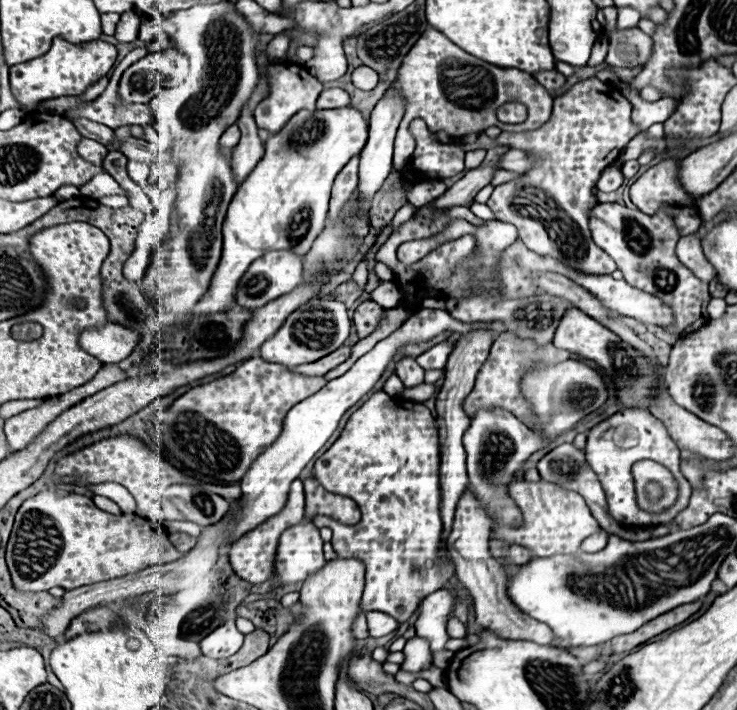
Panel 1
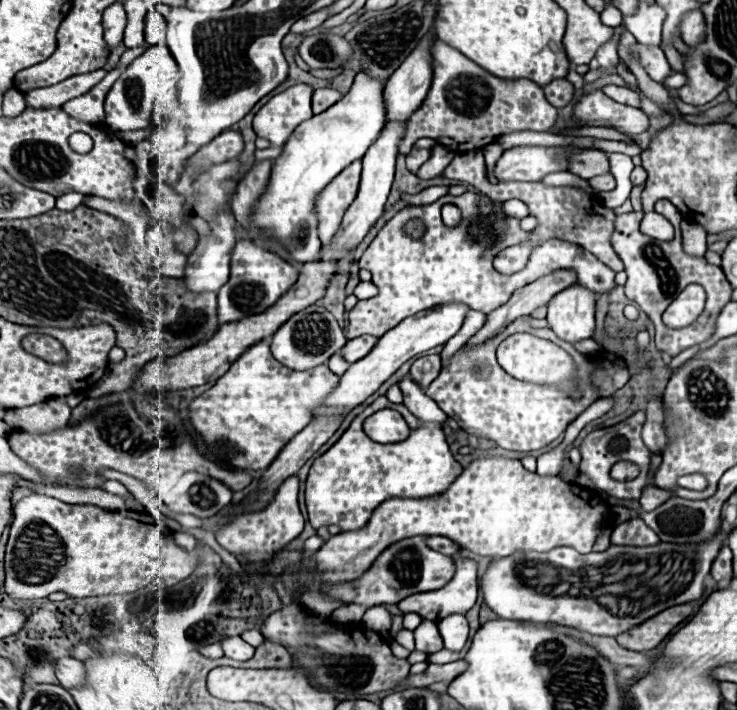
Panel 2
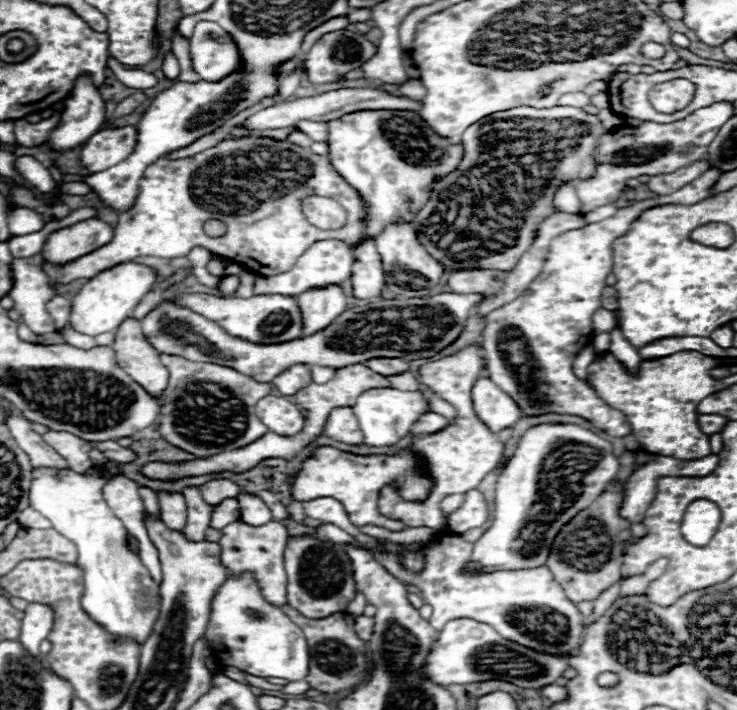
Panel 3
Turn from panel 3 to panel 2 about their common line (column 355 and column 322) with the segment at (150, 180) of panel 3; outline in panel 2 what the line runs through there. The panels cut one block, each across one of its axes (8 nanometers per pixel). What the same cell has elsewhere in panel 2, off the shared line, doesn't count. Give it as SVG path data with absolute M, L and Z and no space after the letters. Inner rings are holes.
M360 160L352 162L340 176L336 176L314 202L314 214L318 218L318 236L322 244L330 244L334 234L342 224L342 216L348 210L348 204L354 202L360 184Z

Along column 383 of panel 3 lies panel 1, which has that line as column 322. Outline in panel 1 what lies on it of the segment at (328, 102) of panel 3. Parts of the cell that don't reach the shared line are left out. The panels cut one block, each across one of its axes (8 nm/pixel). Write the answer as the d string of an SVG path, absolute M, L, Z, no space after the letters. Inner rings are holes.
M328 88L328 90L322 90L322 94L318 96L316 108L330 110L330 108L344 108L348 104L350 104L350 96L342 88Z

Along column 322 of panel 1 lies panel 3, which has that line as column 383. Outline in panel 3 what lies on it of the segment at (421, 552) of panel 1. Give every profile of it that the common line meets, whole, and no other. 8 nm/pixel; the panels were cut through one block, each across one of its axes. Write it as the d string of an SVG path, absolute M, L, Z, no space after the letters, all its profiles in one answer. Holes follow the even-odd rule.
M318 446L312 452L312 456L302 462L300 472L292 484L292 498L298 502L304 502L304 500L314 500L322 496L332 496L342 502L354 526L374 524L374 526L382 526L382 528L398 532L404 528L404 524L398 524L396 520L390 520L376 510L378 494L386 484L394 484L400 496L410 502L426 500L434 486L432 478L428 476L426 464L416 452L412 452L410 446L396 454L382 454L382 456L358 456L358 454L336 450L332 446Z

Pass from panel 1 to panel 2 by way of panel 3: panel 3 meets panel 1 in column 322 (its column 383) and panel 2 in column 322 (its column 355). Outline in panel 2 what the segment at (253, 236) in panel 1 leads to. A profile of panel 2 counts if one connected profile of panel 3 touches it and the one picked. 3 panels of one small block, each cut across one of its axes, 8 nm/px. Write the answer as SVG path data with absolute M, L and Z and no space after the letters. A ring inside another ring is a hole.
M360 72L354 78L350 92L344 94L332 108L328 108L328 112L312 116L312 120L300 124L296 132L292 132L272 168L272 184L268 184L264 200L260 200L260 204L254 208L254 226L278 240L294 260L302 264L316 262L322 244L316 234L318 220L312 216L314 198L318 196L320 188L332 182L348 164L366 154L368 146L372 146L372 142L380 136L384 124L384 82Z

